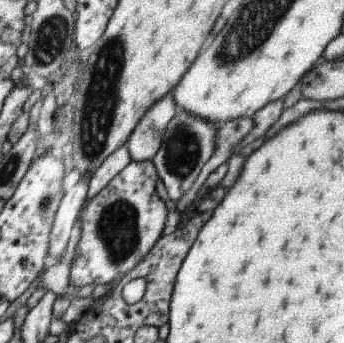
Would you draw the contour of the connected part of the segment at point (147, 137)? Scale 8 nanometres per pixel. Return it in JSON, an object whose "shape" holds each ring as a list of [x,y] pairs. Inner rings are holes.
{"shape":[[[172,91],[165,94],[161,100],[157,100],[143,114],[143,118],[137,122],[135,130],[131,132],[125,144],[132,161],[153,160],[155,154],[161,148],[167,125],[171,122],[171,118],[175,116],[177,109]]]}

